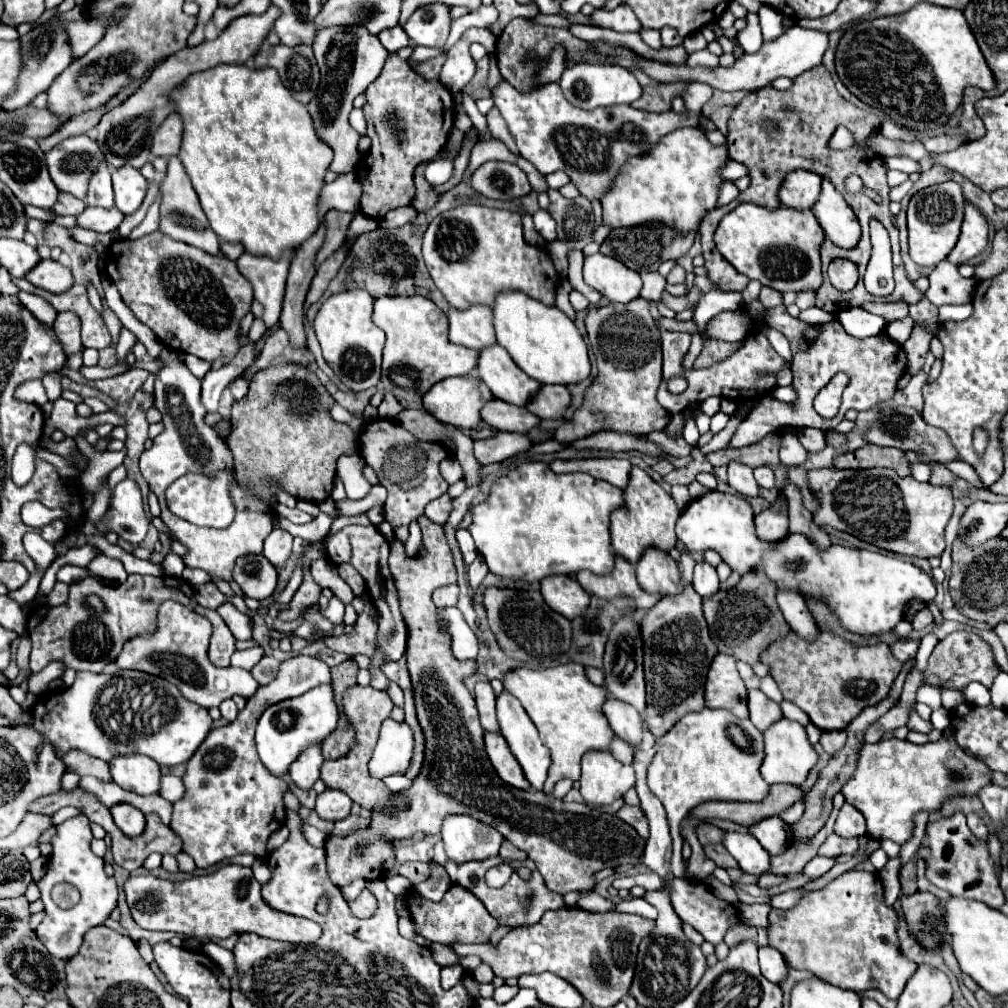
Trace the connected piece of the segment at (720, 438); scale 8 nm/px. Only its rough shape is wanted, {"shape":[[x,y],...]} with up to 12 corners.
{"shape":[[732,417],[726,429],[712,437],[708,445],[700,447],[702,453],[710,449],[724,449],[732,439],[742,419]]}

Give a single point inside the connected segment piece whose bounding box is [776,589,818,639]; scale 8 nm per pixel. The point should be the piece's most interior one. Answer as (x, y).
(796, 613)

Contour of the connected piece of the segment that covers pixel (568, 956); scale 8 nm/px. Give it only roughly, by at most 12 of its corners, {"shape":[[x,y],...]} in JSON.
{"shape":[[546,911],[498,947],[452,945],[508,979],[550,971],[614,1007],[654,921]]}

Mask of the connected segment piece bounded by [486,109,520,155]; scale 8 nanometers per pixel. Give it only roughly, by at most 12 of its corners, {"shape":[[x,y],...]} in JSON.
{"shape":[[498,109],[486,115],[490,133],[502,139],[510,153],[520,155]]}

